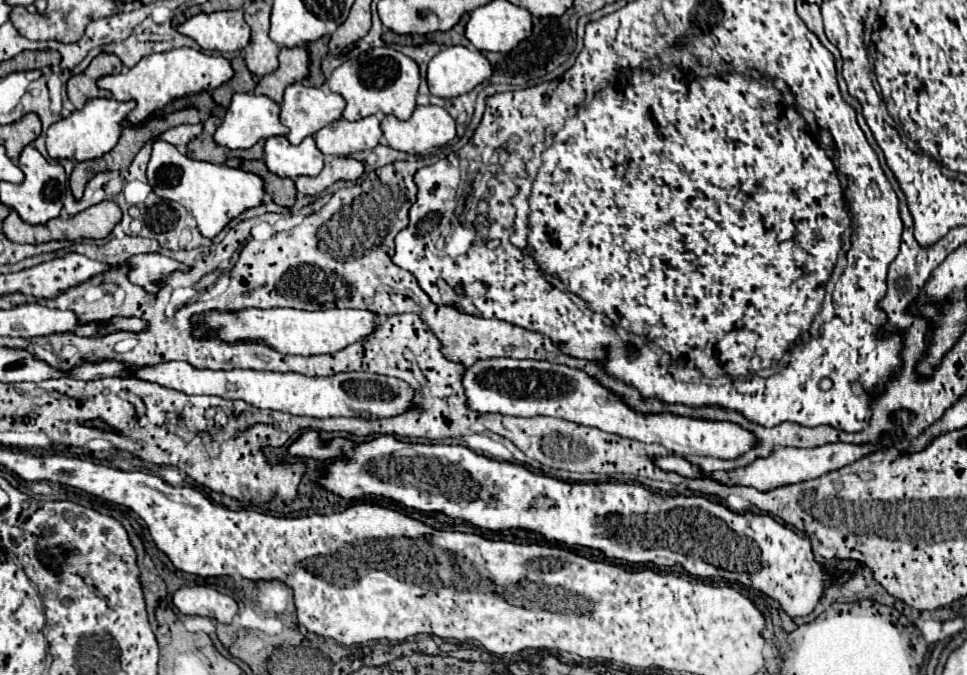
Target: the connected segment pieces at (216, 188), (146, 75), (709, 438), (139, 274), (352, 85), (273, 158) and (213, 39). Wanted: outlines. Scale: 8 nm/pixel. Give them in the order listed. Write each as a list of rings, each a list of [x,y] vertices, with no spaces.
[[[156,140],[152,146],[152,158],[148,162],[148,184],[160,198],[180,202],[196,218],[198,230],[206,238],[214,238],[240,212],[260,206],[264,196],[260,176],[240,168],[228,168],[224,164],[192,160],[164,140]]]
[[[174,48],[170,52],[144,56],[134,68],[126,68],[120,74],[102,76],[102,80],[98,80],[98,86],[110,90],[116,100],[136,100],[136,108],[128,112],[128,120],[132,124],[140,124],[174,98],[212,92],[214,88],[228,82],[232,74],[232,66],[224,56],[210,56],[194,48]]]
[[[494,358],[478,360],[466,368],[462,376],[466,404],[480,414],[510,414],[510,416],[554,416],[582,426],[594,426],[604,432],[620,434],[640,442],[658,442],[670,452],[680,456],[712,456],[734,460],[748,452],[756,438],[752,432],[732,422],[706,422],[694,418],[682,418],[674,414],[638,414],[626,406],[626,402],[610,390],[602,388],[594,378],[582,370],[570,366],[558,366],[538,360],[514,360]]]
[[[140,254],[140,256],[132,256],[130,260],[130,280],[138,286],[142,286],[146,292],[158,292],[160,286],[156,286],[154,282],[168,276],[174,270],[182,270],[186,272],[188,268],[168,256],[162,254]]]
[[[390,46],[374,48],[356,58],[348,58],[332,72],[328,80],[330,90],[346,100],[346,108],[342,116],[350,122],[362,120],[370,114],[378,114],[378,116],[392,114],[400,120],[408,120],[416,108],[418,84],[420,84],[418,64]]]
[[[272,136],[264,146],[264,162],[276,176],[318,176],[324,166],[324,154],[316,148],[312,136],[298,146],[290,144],[284,136]]]
[[[242,10],[198,14],[178,26],[178,32],[194,38],[202,50],[238,52],[250,42],[250,26]]]

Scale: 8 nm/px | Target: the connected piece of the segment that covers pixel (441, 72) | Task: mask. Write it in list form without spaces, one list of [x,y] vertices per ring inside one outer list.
[[[448,46],[428,64],[428,88],[434,96],[454,98],[474,90],[492,76],[488,58],[466,46]]]

